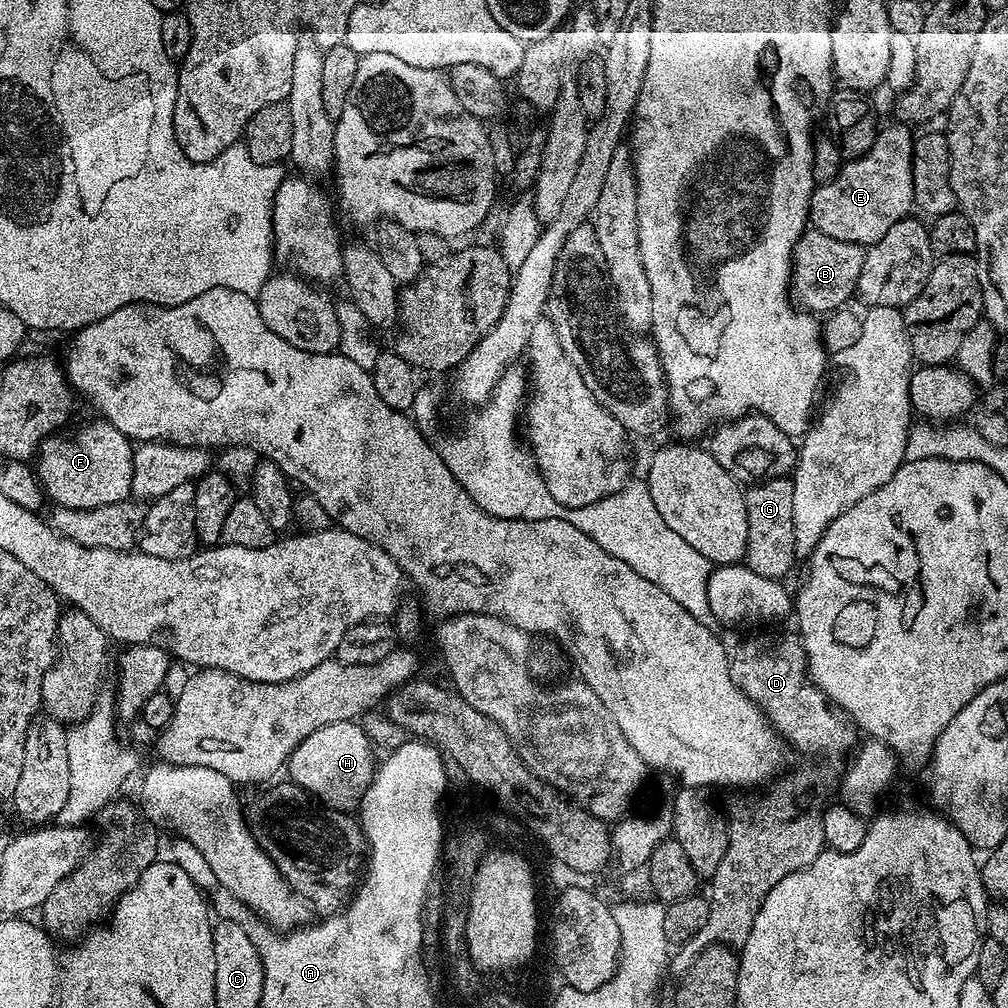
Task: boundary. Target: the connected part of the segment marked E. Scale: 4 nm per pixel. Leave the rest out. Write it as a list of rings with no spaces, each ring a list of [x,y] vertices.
[[[895,122],[889,128],[881,127],[876,134],[874,146],[866,154],[849,159],[847,163],[841,167],[840,172],[830,182],[819,185],[812,193],[812,201],[808,207],[811,227],[817,228],[822,234],[830,234],[830,238],[838,238],[838,242],[854,242],[861,246],[871,246],[877,244],[884,237],[886,230],[890,230],[890,226],[894,226],[894,222],[905,219],[909,215],[908,211],[913,211],[916,195],[914,194],[914,182],[912,181],[912,146],[914,143],[914,132],[907,123]]]

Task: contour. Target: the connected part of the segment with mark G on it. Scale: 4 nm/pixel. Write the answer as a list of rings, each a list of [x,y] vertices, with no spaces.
[[[773,478],[757,482],[745,491],[746,502],[746,554],[743,563],[756,574],[764,578],[783,581],[784,575],[792,568],[792,563],[798,560],[796,543],[794,542],[794,486],[791,479]]]

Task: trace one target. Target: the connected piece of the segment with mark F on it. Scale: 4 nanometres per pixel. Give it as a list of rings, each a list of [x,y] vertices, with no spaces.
[[[97,421],[70,432],[55,432],[41,441],[36,455],[36,473],[45,495],[59,507],[94,509],[131,497],[133,443],[112,423]]]

